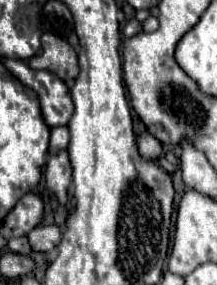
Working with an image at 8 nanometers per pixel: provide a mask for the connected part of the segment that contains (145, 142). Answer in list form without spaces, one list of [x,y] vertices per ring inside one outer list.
[[[143,133],[143,135],[139,135],[137,137],[137,147],[139,147],[139,153],[143,155],[143,157],[147,157],[147,159],[157,159],[159,155],[161,155],[161,143],[153,137],[153,135],[149,135],[149,133]]]

